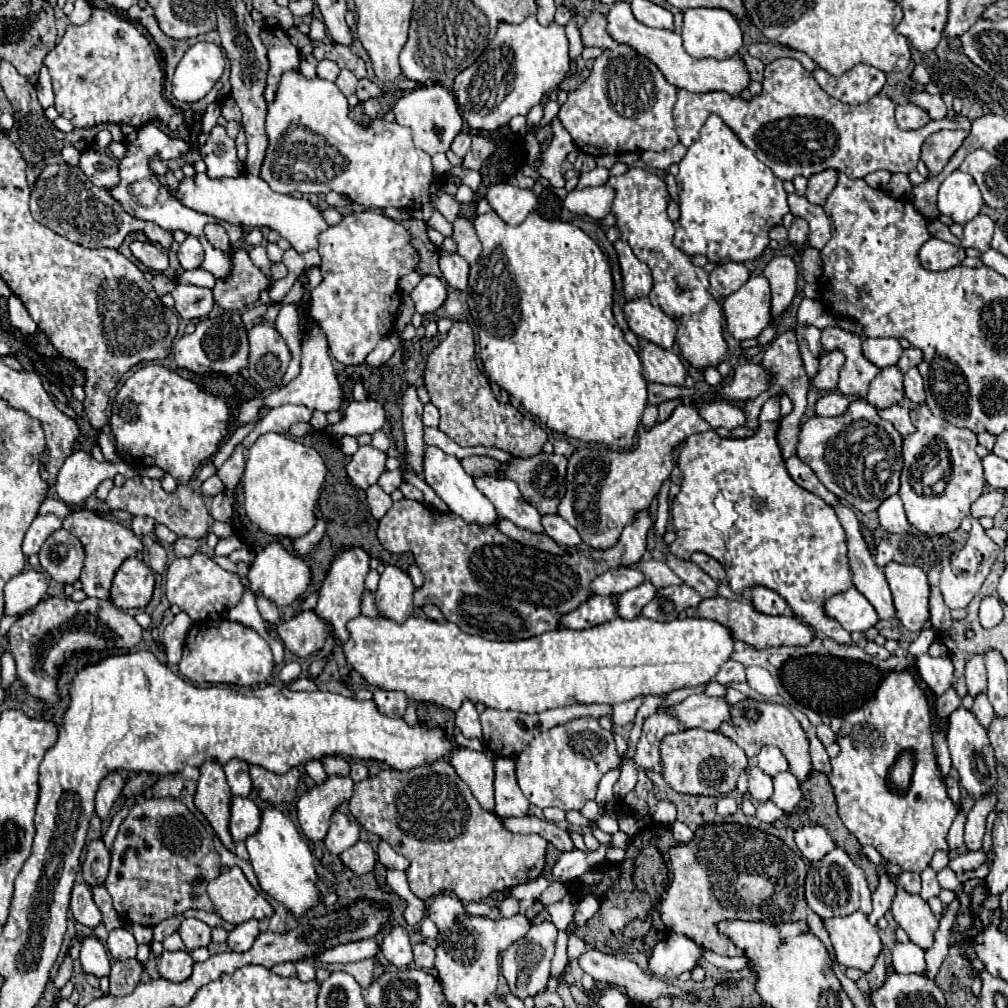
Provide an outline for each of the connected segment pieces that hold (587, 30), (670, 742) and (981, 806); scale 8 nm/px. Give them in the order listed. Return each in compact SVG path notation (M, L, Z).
M592 13L586 19L586 23L580 29L580 33L582 33L582 43L586 47L600 47L600 49L616 47L614 39L606 33L606 19L600 13Z
M684 729L666 735L660 741L662 777L676 791L684 795L724 795L736 789L736 781L742 769L748 765L746 753L732 743L726 735L704 731L704 729Z
M994 788L990 795L986 795L980 801L976 801L972 811L968 813L968 819L966 819L966 825L964 825L964 843L968 845L970 851L978 851L980 849L982 837L984 837L984 831L986 831L986 817L988 817L988 813L994 811L996 803L997 792Z

